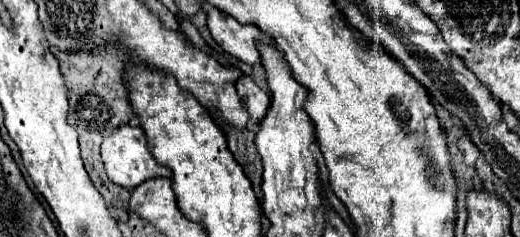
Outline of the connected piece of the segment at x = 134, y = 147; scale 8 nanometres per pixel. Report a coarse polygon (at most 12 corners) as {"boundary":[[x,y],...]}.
{"boundary":[[116,128],[102,142],[108,178],[134,190],[172,178],[148,150],[144,130]]}

